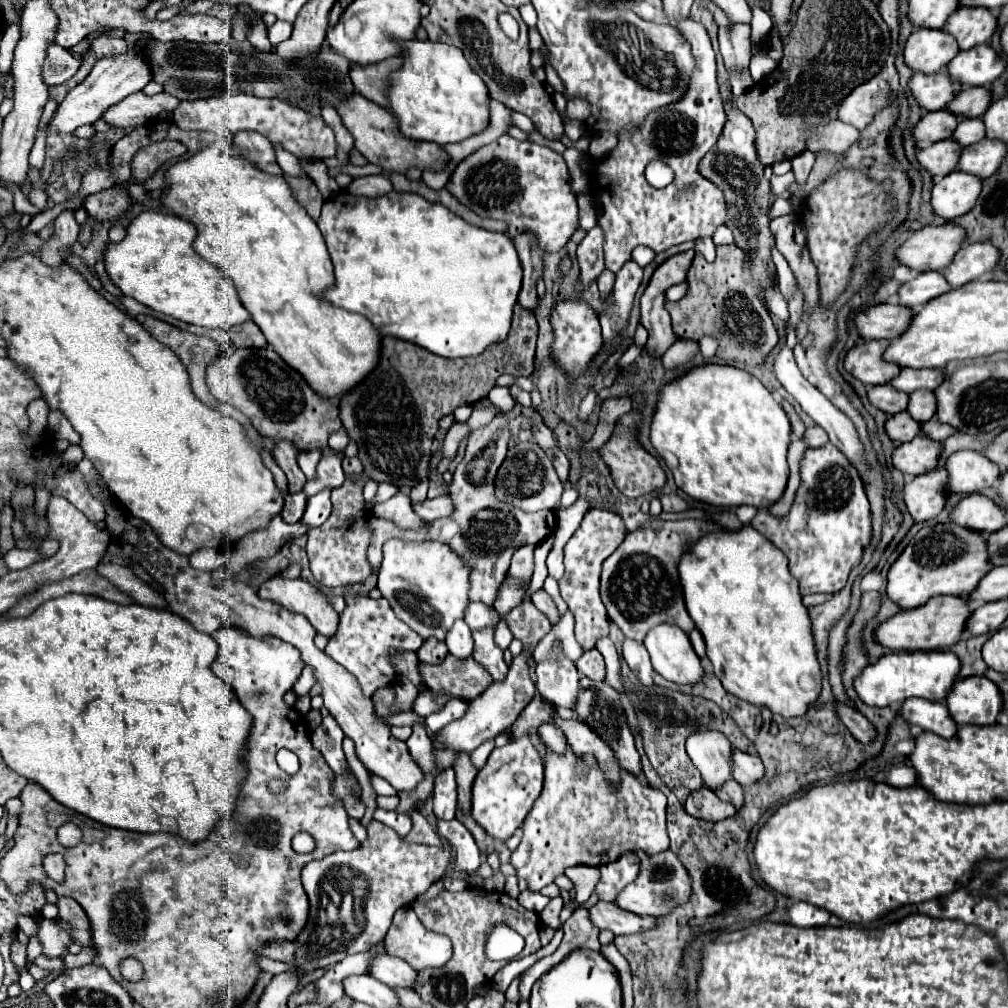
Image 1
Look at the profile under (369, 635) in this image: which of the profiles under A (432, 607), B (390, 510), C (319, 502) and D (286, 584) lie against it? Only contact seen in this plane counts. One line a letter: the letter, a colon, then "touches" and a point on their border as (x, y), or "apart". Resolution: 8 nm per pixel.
A: touches (402, 619)
B: apart
C: apart
D: touches (336, 627)

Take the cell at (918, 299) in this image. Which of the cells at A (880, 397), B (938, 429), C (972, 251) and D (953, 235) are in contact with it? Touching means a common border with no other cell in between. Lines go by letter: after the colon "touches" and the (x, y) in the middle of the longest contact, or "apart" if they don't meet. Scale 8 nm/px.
A: apart
B: apart
C: touches (945, 280)
D: touches (930, 271)

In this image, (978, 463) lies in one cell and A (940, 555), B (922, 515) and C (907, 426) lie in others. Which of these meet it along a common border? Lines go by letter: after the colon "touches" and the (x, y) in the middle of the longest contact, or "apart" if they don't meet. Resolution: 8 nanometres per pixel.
A: apart
B: touches (947, 480)
C: apart

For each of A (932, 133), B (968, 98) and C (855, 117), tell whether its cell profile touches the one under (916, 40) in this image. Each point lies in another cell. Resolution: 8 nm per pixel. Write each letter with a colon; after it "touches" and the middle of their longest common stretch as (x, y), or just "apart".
A: apart
B: apart
C: apart

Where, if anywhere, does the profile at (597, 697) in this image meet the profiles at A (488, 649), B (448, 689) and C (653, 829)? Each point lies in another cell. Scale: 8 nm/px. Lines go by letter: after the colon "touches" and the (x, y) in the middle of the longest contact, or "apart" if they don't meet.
A: apart
B: apart
C: touches (629, 772)

